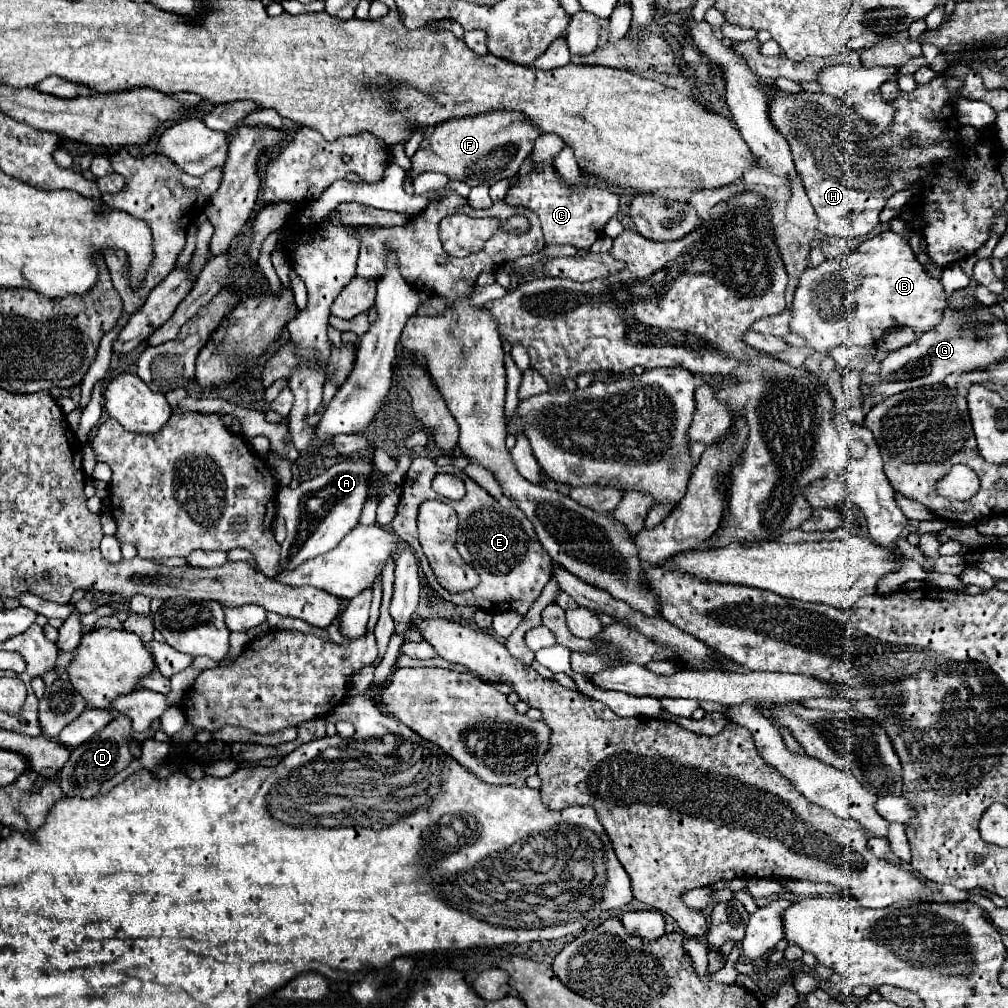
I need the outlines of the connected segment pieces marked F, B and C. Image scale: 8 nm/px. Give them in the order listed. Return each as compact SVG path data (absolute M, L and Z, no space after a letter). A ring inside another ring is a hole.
M487 111L443 121L423 137L411 159L411 175L415 177L421 171L439 171L449 179L465 181L469 187L491 187L501 179L511 179L519 171L523 159L531 153L535 139L541 135L541 129L527 119L529 117L519 111Z
M887 229L871 239L865 239L855 251L831 261L827 259L821 265L803 271L793 299L791 331L805 337L811 349L825 353L837 345L873 345L883 333L895 327L915 327L919 333L929 331L941 321L943 307L945 289L941 281L933 279L921 263L915 263L915 255L903 237Z
M551 163L541 169L533 169L529 175L515 175L505 203L515 207L521 205L537 213L543 227L545 245L573 245L581 251L587 251L599 239L607 221L619 209L619 197L613 195L607 185L565 185Z

